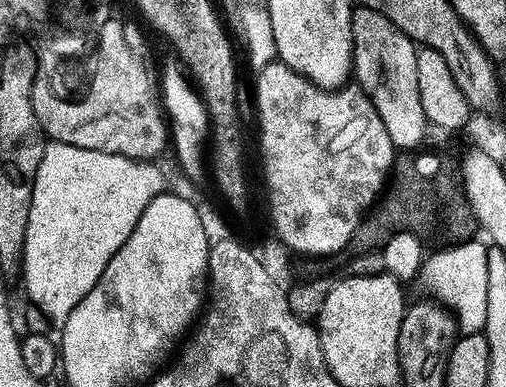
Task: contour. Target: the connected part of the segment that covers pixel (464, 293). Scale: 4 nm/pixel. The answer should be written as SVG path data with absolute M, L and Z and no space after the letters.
M473 238L466 243L445 247L425 259L419 281L437 297L441 305L452 310L457 327L463 335L483 331L486 322L488 296L487 245Z

